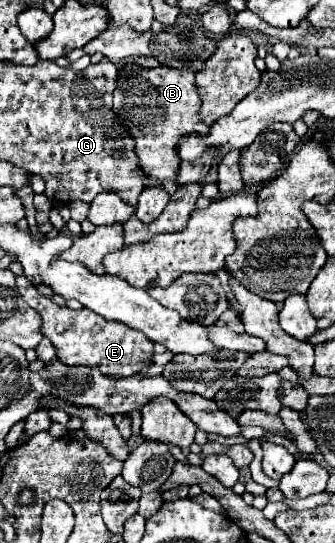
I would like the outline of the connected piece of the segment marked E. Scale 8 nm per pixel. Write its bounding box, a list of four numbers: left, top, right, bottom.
[17,276,153,378]

